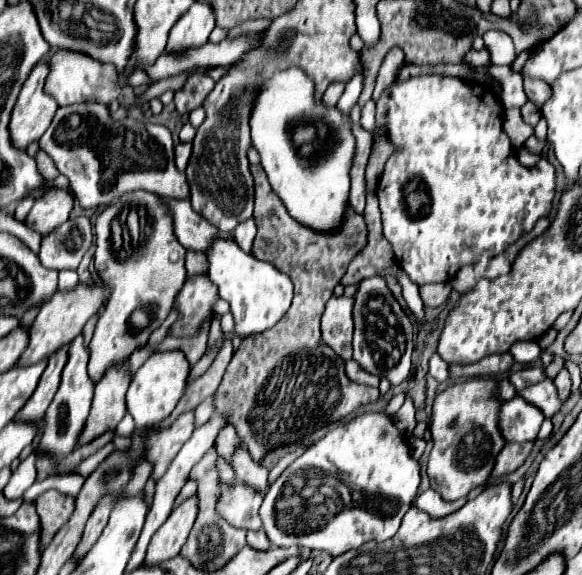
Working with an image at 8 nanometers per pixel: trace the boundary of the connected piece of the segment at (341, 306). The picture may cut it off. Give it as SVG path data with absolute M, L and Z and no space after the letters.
M330 297L322 315L322 341L342 359L352 359L352 297Z

